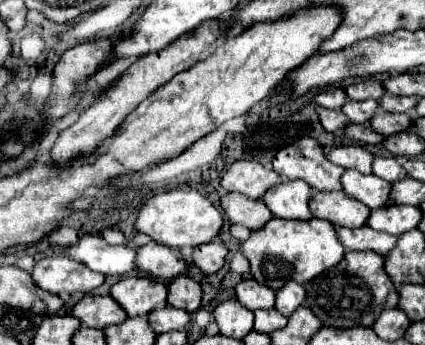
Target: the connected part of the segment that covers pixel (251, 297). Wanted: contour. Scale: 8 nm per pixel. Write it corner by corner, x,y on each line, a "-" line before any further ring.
246,279
240,281
234,287
236,299
246,307
246,309
266,309
266,307
274,307
274,291
268,289
266,285
260,285
254,279

